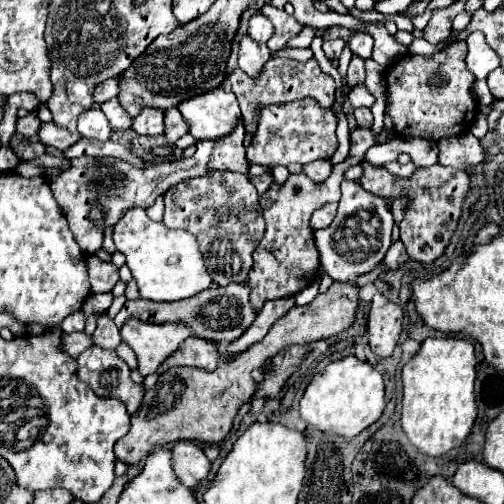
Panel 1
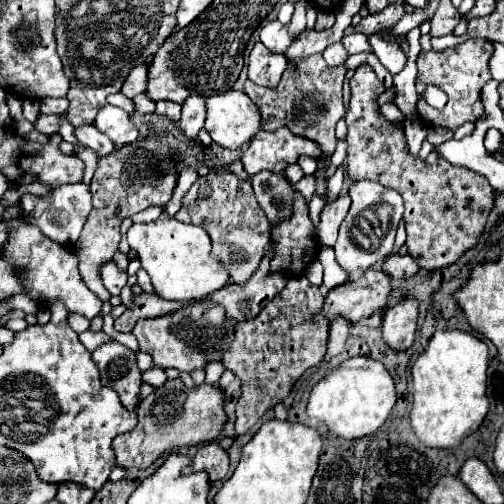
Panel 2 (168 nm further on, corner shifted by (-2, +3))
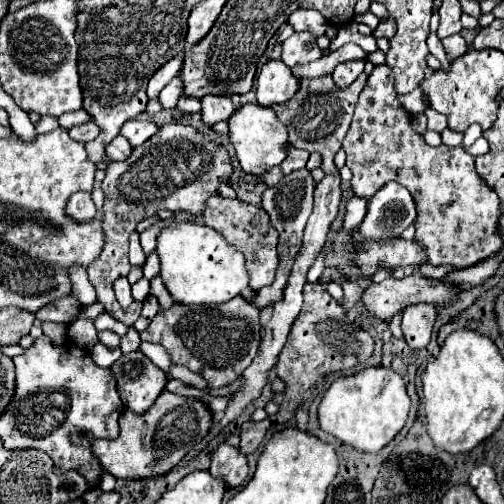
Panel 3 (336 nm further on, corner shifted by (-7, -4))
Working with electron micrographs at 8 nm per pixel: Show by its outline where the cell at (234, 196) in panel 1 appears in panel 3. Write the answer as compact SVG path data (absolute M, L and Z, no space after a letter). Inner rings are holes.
M211 196L205 204L205 210L201 212L201 222L217 232L227 240L229 246L237 248L245 256L247 272L249 272L249 286L253 290L259 290L273 282L275 268L277 268L277 232L269 222L267 212L261 206L249 204L241 198L223 198L223 196Z

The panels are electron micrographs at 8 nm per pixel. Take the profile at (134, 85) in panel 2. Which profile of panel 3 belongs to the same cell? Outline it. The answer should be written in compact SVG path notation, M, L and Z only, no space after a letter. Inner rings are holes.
M179 54L177 58L171 58L167 64L163 64L147 82L147 98L157 98L161 88L171 82L177 74L179 74L179 64L183 64L183 54Z

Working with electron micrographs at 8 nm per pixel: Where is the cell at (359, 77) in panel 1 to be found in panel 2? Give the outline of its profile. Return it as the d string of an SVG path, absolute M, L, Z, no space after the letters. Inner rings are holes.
M360 65L350 79L350 105L344 115L348 125L348 163L346 173L352 181L376 181L384 187L398 189L404 197L404 223L408 233L408 253L426 271L442 269L456 263L468 249L476 247L486 219L494 207L494 189L486 177L470 173L470 169L454 167L442 161L438 153L430 153L426 160L412 157L404 129L388 121L376 103L382 95L384 83L376 77L370 65Z

